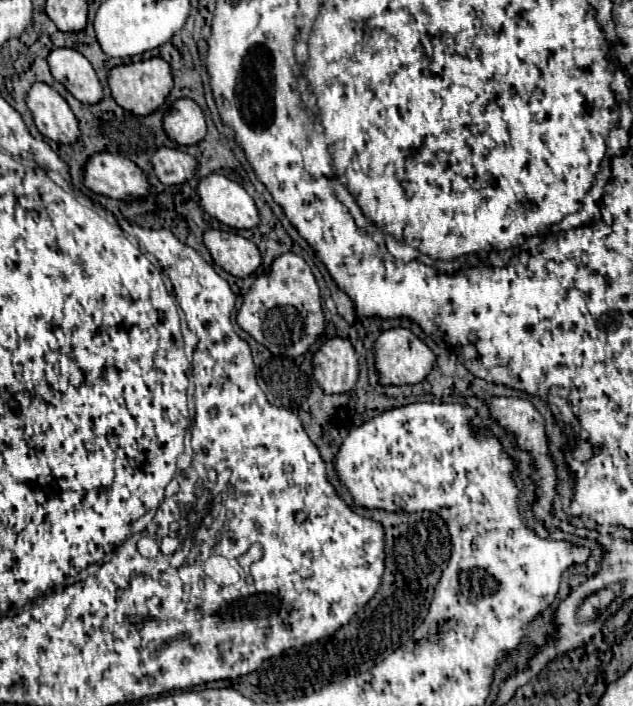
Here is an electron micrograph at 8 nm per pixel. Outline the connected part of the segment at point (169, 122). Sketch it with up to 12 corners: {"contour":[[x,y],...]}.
{"contour":[[177,99],[163,119],[167,137],[195,145],[207,133],[191,99]]}

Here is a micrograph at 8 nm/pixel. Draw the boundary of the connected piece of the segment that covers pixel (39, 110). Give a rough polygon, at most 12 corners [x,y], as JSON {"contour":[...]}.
{"contour":[[33,83],[25,105],[43,137],[77,141],[67,101],[47,83]]}

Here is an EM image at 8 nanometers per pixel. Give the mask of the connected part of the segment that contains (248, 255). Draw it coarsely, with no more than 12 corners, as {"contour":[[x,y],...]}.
{"contour":[[209,229],[203,243],[213,261],[235,277],[261,265],[255,243]]}

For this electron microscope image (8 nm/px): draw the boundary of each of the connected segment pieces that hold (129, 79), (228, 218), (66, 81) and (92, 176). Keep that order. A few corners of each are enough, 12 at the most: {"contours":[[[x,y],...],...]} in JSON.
{"contours":[[[159,57],[109,71],[117,105],[153,113],[169,95],[173,77]],[[211,173],[199,205],[233,229],[253,229],[259,213],[235,181]],[[75,49],[47,57],[51,75],[81,103],[97,103],[101,85]],[[95,153],[87,189],[111,199],[147,195],[143,171],[123,155]]]}

